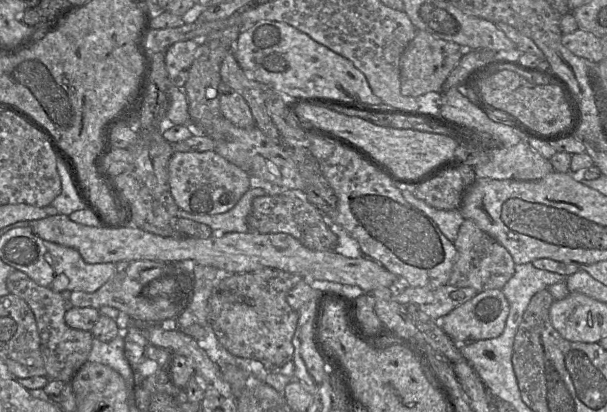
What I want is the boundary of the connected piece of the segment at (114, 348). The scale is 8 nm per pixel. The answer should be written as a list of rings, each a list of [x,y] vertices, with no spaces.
[[[121,332],[113,340],[102,342],[93,337],[92,350],[88,360],[107,365],[117,371],[125,380],[128,396],[134,394],[133,371],[125,357],[124,334]]]

